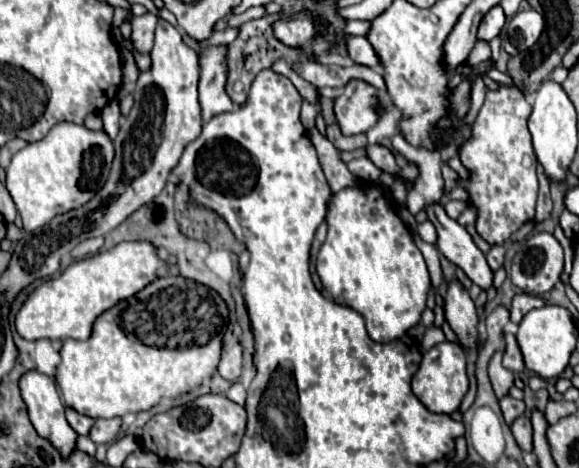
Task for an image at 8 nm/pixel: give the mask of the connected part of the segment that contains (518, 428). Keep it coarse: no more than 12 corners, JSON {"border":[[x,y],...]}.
{"border":[[526,415],[512,423],[512,435],[522,451],[532,451],[532,425]]}

